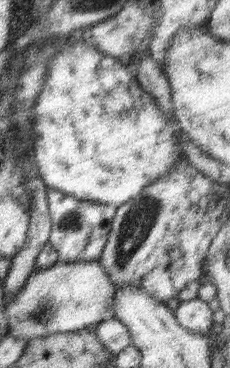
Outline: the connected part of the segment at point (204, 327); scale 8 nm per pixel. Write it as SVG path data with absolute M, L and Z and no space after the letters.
M199 297L189 301L180 301L173 313L180 326L196 334L207 336L214 323L213 310L208 307L208 302Z

